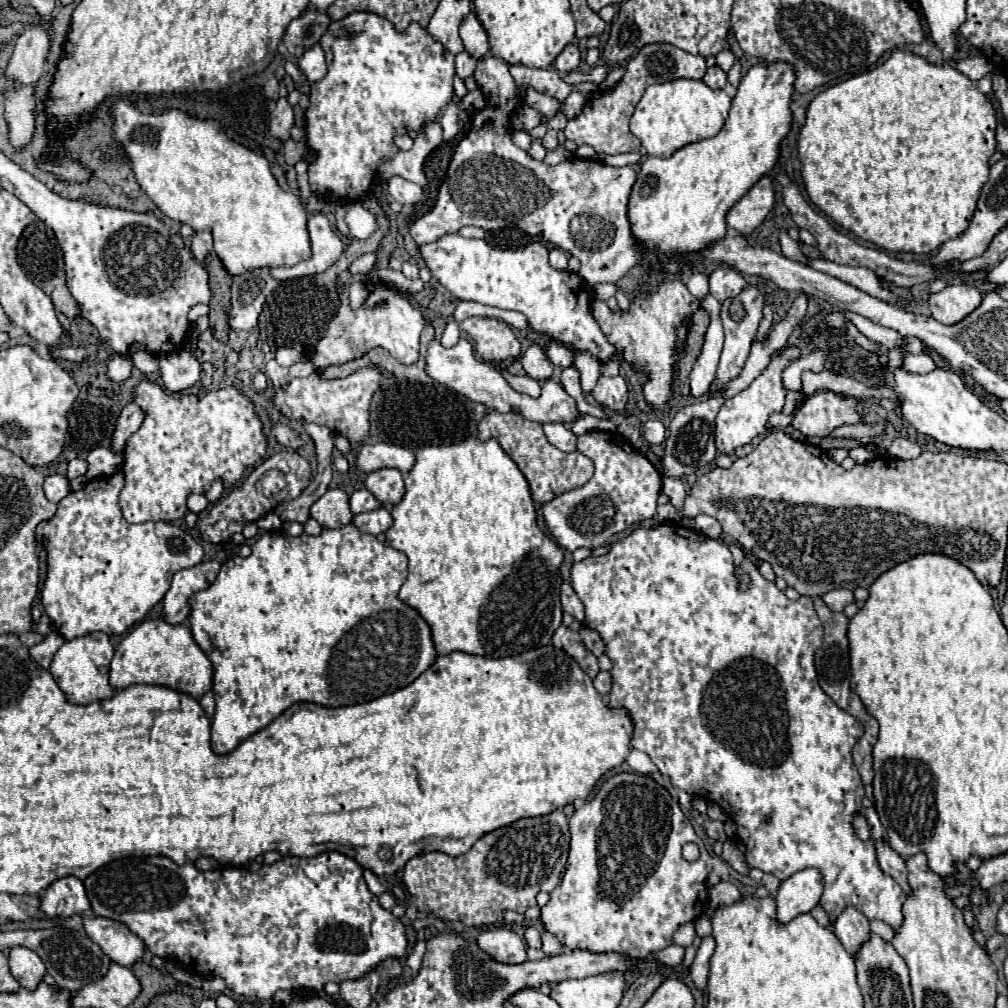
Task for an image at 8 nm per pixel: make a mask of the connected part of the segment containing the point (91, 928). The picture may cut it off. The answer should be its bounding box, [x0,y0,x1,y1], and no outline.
[83,917,145,967]

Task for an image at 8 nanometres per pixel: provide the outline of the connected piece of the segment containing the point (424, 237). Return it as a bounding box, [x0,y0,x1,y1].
[409,55,645,287]

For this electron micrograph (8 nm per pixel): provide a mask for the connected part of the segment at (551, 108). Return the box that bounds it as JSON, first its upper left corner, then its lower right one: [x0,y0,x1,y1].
[523,85,561,121]

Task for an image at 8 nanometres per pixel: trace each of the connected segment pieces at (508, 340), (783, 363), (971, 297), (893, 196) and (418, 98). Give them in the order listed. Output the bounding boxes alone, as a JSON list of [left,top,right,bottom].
[[459,317,521,363],[715,347,801,455],[929,283,981,323],[797,49,999,255],[305,13,455,203]]

